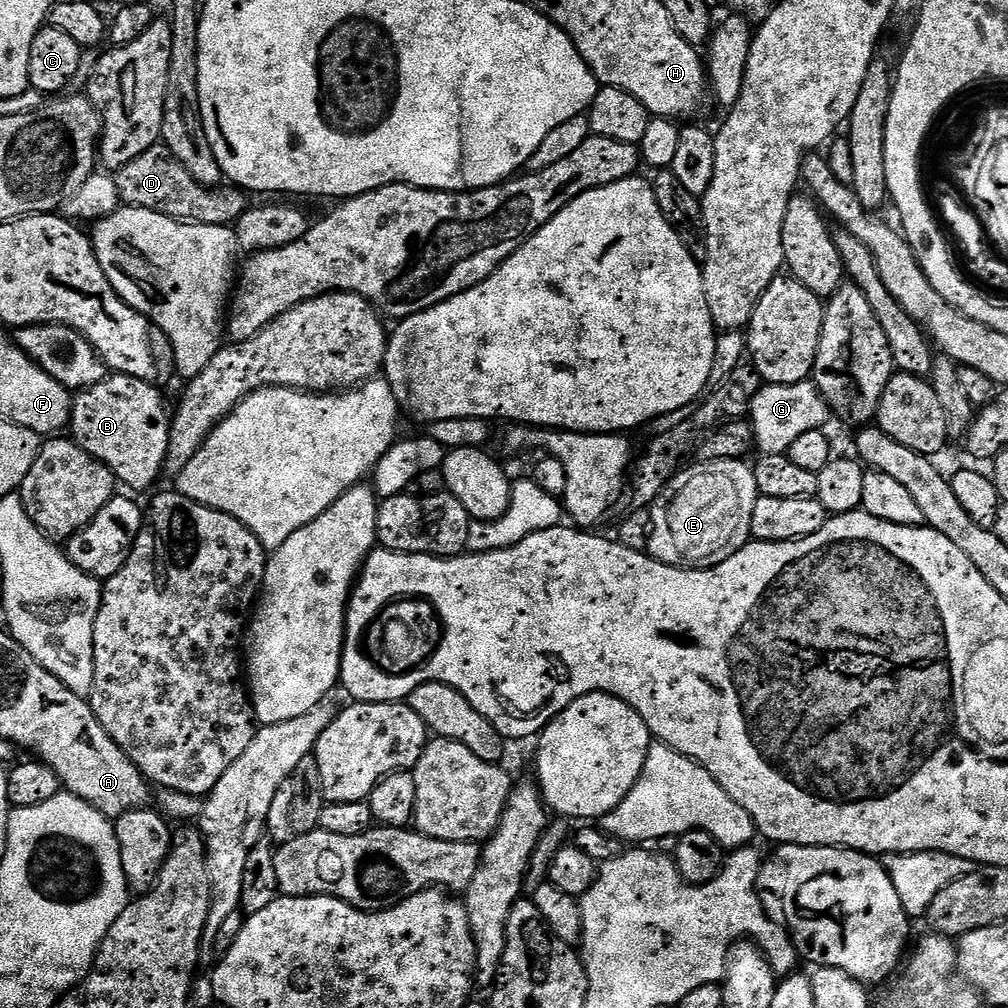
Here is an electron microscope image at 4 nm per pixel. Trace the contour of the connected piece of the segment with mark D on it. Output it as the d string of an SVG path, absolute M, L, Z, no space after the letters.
M162 142L138 154L134 162L126 162L126 166L115 169L114 175L120 199L127 207L154 210L189 224L232 226L250 207L249 197L235 186L207 188L205 184L198 183L194 174L190 174L190 170L186 170L186 166L182 166L182 162L178 162L178 158L174 158Z

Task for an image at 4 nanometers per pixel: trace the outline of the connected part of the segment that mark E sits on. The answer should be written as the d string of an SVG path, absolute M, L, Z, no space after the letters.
M709 460L696 462L692 472L681 470L668 484L663 497L651 509L652 533L647 546L649 556L664 564L675 564L678 568L695 570L712 568L715 564L726 562L738 550L749 543L752 535L752 515L758 499L756 483L751 467L743 460Z

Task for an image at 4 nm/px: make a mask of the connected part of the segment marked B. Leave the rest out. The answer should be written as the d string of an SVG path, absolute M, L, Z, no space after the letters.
M112 374L93 388L77 391L72 406L72 423L70 425L71 439L79 444L96 460L101 460L106 467L116 475L117 481L124 484L133 493L144 492L147 488L157 487L156 479L164 472L164 463L168 460L168 447L170 446L170 430L172 429L172 416L168 404L159 387L147 384L133 376Z

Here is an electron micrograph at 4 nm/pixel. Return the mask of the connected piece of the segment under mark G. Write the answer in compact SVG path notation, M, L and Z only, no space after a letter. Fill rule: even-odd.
M811 379L797 384L764 384L758 398L754 398L750 413L757 449L765 456L785 455L790 450L790 442L806 434L806 430L823 429L829 418L832 411Z

